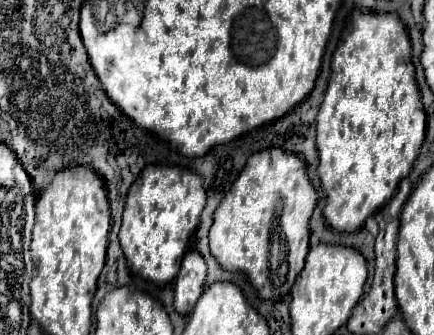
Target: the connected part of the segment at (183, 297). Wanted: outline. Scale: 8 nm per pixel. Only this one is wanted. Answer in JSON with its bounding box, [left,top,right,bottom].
[174,251,206,315]

